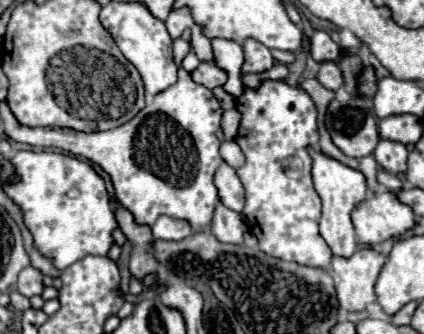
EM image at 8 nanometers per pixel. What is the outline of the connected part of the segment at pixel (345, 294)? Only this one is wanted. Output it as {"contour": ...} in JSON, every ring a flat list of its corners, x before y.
{"contour":[[361,248,349,260,333,258,331,274,335,280,339,308,345,312,361,312,375,302,375,280,385,264,385,256,373,248]]}

